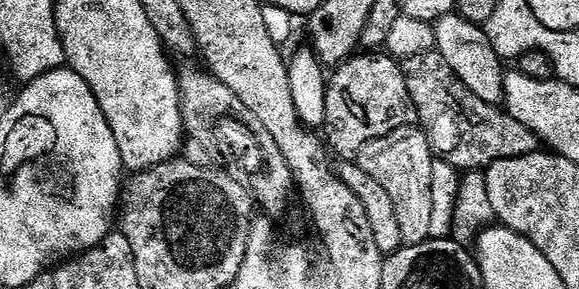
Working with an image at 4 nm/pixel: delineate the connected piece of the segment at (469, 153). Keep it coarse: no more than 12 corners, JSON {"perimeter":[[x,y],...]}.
{"perimeter":[[436,50],[402,64],[417,123],[457,170],[531,156],[524,122]]}

